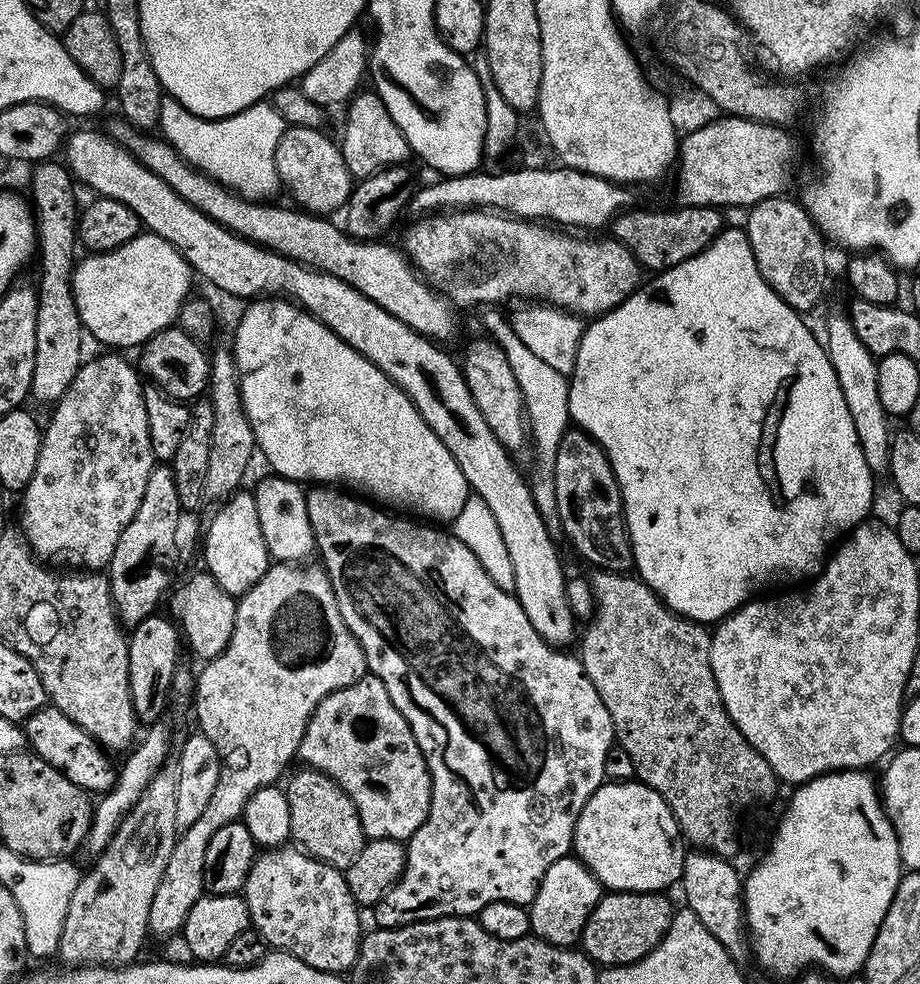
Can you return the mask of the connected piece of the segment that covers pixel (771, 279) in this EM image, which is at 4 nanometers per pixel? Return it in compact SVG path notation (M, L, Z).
M781 194L751 205L746 212L746 231L762 278L795 312L808 314L823 298L824 287L828 284L828 256L824 253L826 240L803 203L788 198Z

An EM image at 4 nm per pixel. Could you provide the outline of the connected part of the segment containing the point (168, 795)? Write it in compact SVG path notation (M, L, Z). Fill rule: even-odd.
M168 762L162 769L154 774L148 788L145 790L138 802L122 818L120 825L117 826L116 833L110 838L109 844L99 855L95 857L93 866L89 872L85 871L81 875L78 886L70 898L70 910L66 910L66 922L62 926L62 938L60 939L59 959L65 960L68 966L123 966L131 964L137 959L136 956L144 948L144 939L149 939L148 919L150 918L150 902L154 902L154 890L158 890L158 882L162 882L162 870L166 870L166 862L170 862L170 850L174 850L178 829L174 822L174 814L178 810L178 767L175 763Z

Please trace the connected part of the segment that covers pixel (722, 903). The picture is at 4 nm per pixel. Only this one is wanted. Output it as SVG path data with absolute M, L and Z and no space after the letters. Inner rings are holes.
M692 850L685 855L684 869L679 883L684 884L683 903L722 942L722 946L735 964L747 965L750 960L750 937L744 918L744 897L742 895L742 876L725 857L715 856L713 852Z

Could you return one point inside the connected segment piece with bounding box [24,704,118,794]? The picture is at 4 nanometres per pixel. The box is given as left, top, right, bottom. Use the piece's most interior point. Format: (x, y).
(63, 744)

